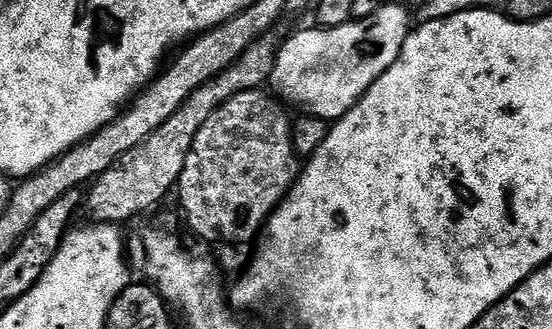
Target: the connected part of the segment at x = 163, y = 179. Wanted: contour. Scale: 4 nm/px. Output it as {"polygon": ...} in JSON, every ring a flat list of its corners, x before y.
{"polygon":[[266,32,255,39,233,66,194,91,155,134,150,135,128,154,124,154,124,157,93,181,84,200,85,211,88,210,89,214,87,217,93,223,124,224,124,221,158,205,169,191,173,191,183,172,188,150,191,149,201,126,204,126,219,106,236,94,255,91,269,81,278,49,278,38,275,38,274,34]]}

